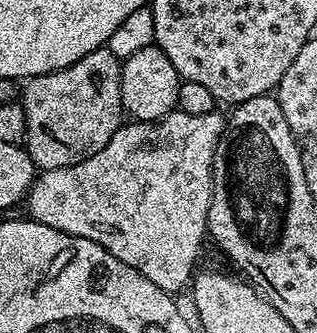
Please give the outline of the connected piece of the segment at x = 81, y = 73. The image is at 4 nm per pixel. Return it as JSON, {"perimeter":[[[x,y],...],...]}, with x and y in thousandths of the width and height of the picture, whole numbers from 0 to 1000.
{"perimeter":[[[338,138],[306,153],[271,159],[271,171],[249,177],[192,213],[161,213],[142,225],[114,225],[85,240],[69,261],[69,306],[82,339],[82,450],[117,505],[167,514],[199,502],[230,502],[271,471],[297,471],[360,411],[360,399],[385,378],[385,279],[379,276],[382,180],[341,153]]]}

